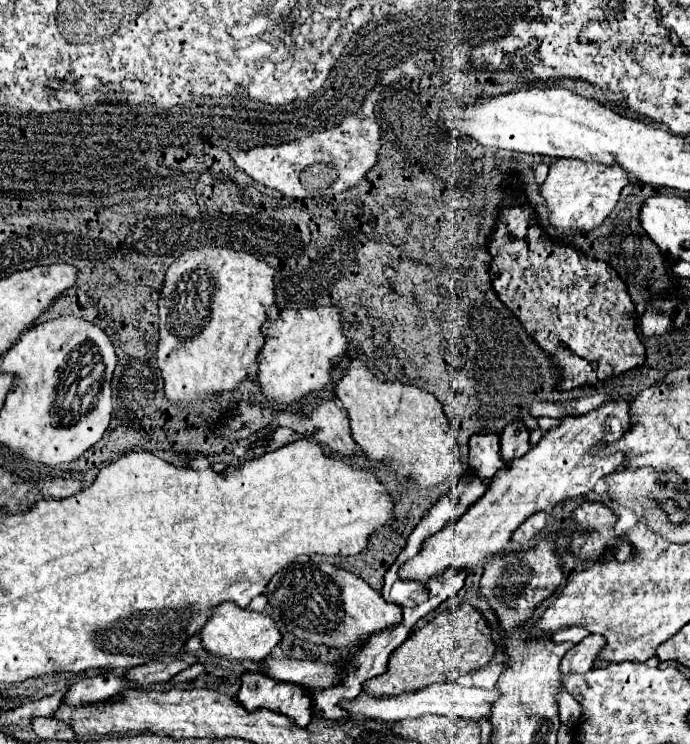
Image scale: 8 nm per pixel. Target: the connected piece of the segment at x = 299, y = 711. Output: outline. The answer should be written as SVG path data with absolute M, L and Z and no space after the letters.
M246 671L242 675L238 699L248 711L270 709L284 713L300 727L306 727L312 719L312 697L308 687L268 679L268 675L260 675L260 671Z

